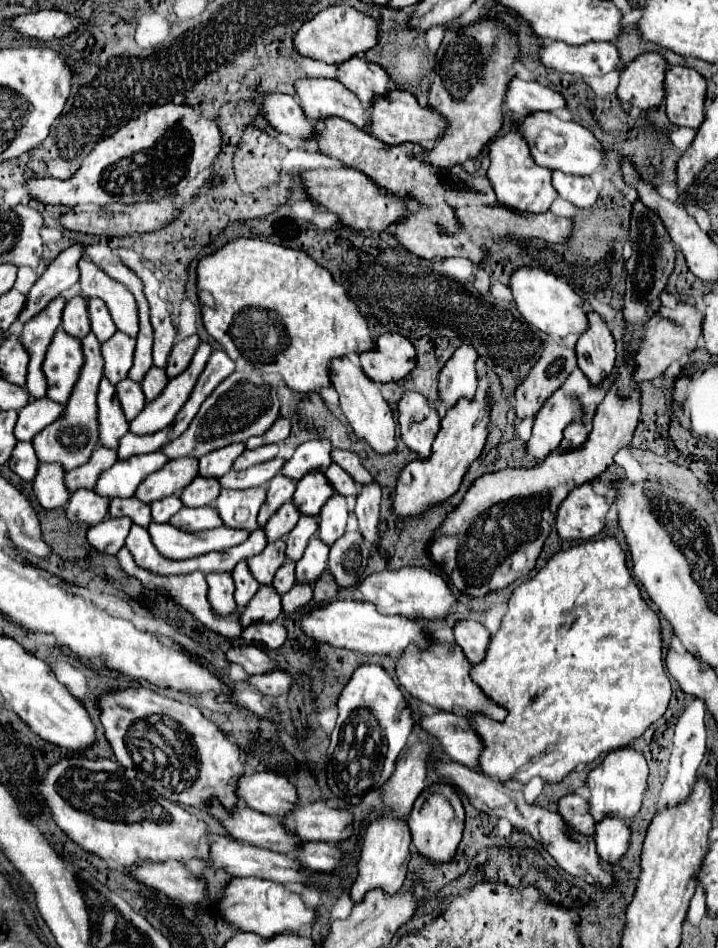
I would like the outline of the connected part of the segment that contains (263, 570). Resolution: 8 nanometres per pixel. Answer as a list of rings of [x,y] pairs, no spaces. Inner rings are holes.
[[[272,541],[266,545],[266,549],[260,555],[254,555],[248,559],[250,571],[256,577],[256,581],[260,585],[270,585],[276,571],[280,569],[280,565],[284,565],[286,561],[286,543],[282,541]]]

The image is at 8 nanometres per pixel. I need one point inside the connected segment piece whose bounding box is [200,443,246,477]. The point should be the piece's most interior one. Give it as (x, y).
(215, 464)

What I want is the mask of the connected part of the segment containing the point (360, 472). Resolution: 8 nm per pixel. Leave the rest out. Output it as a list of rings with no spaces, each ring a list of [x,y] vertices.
[[[332,449],[332,461],[338,463],[344,471],[348,471],[356,483],[366,485],[372,481],[372,475],[362,467],[360,457],[354,451],[346,451],[346,449]]]

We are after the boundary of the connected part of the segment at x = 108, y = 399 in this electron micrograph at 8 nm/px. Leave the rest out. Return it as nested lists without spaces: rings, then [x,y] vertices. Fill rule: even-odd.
[[[106,377],[100,381],[98,391],[98,423],[100,423],[100,443],[104,447],[116,449],[118,441],[128,433],[128,421],[114,393],[114,385],[110,385]]]

